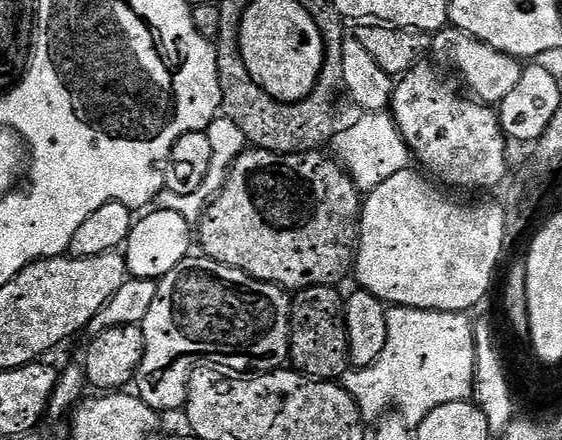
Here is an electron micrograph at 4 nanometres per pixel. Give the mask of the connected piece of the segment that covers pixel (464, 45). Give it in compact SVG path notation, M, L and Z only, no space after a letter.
M453 26L444 27L439 32L433 33L432 56L435 61L441 62L443 65L451 64L462 75L461 83L464 88L464 83L466 83L467 88L465 91L473 99L487 106L497 106L504 98L508 98L508 94L516 86L516 82L520 82L520 74L524 67L523 61L519 57L496 50L485 44L483 40L477 40L472 34Z

